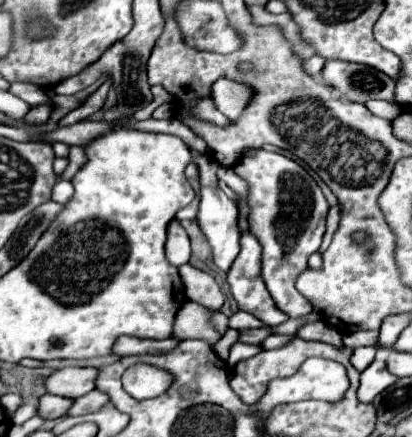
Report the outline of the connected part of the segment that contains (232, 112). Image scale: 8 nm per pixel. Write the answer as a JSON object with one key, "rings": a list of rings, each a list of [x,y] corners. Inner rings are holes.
{"rings":[[[217,79],[211,87],[211,93],[213,93],[211,99],[217,105],[217,109],[229,119],[237,119],[251,99],[249,87],[229,79]]]}

